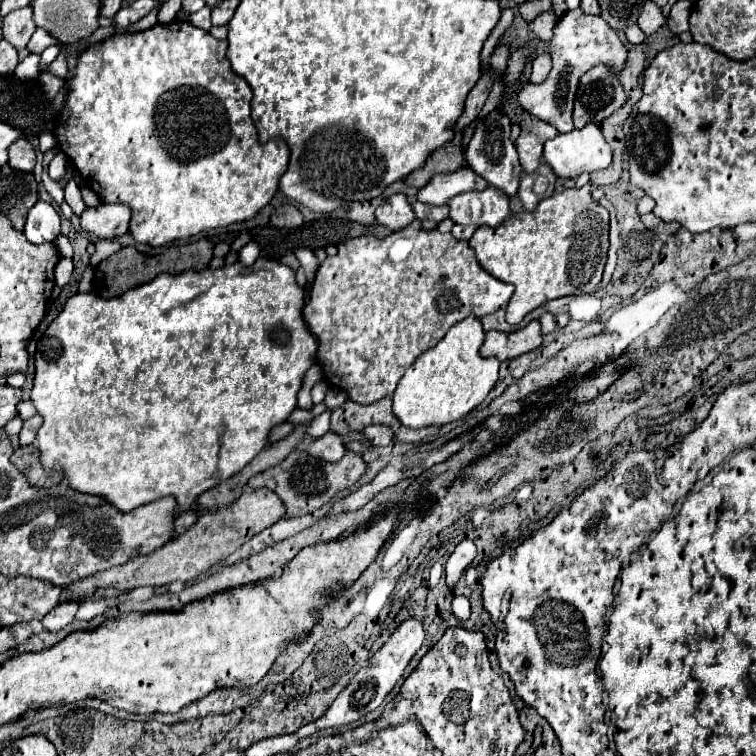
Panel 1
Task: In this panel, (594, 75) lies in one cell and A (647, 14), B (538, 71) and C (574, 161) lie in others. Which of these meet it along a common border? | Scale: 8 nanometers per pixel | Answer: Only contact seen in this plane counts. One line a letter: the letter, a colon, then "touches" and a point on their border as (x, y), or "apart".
A: apart
B: apart
C: touches (586, 125)

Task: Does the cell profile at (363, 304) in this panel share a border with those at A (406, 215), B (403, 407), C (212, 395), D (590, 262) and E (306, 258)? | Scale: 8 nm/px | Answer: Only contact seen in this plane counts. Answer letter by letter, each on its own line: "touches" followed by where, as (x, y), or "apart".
A: touches (403, 227)
B: touches (432, 347)
C: touches (310, 332)
D: touches (492, 274)
E: touches (314, 275)

